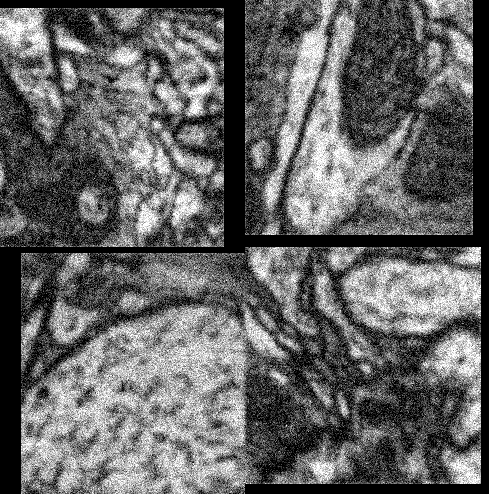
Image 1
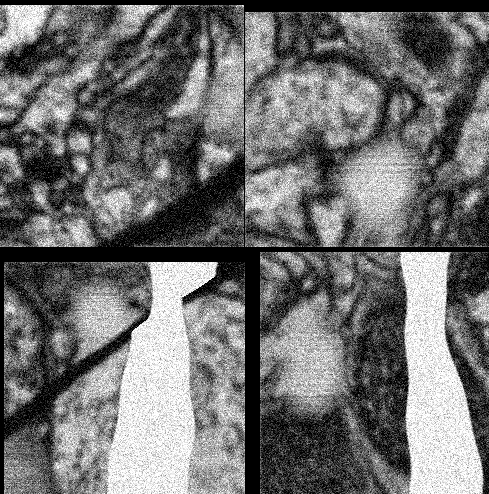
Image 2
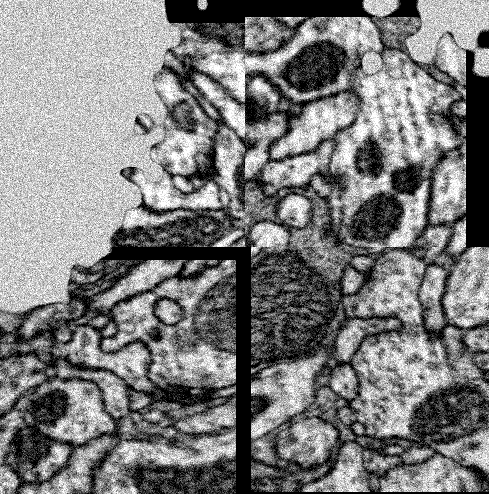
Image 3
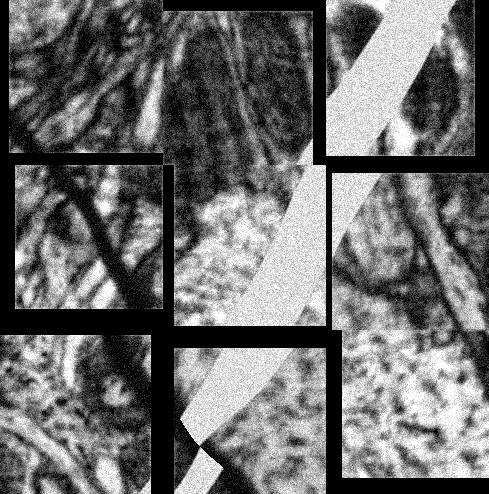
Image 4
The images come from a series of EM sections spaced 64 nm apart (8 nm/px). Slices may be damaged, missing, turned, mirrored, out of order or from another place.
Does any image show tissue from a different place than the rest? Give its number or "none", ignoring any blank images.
3

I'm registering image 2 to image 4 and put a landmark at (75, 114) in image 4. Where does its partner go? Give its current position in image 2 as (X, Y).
(406, 225)

